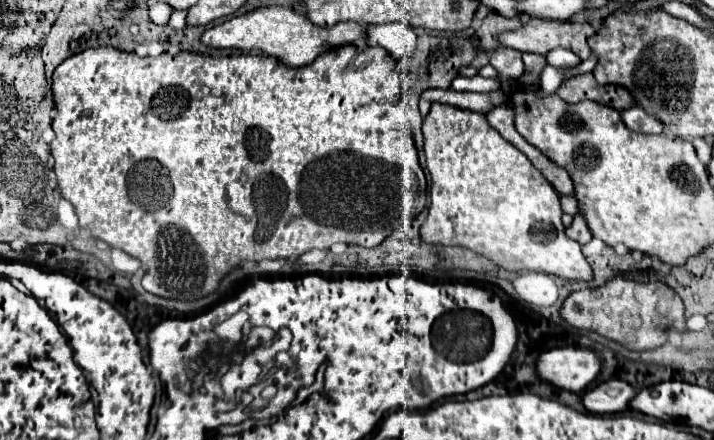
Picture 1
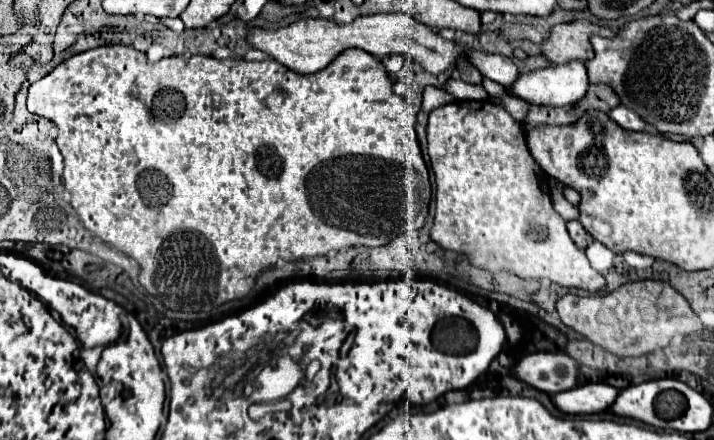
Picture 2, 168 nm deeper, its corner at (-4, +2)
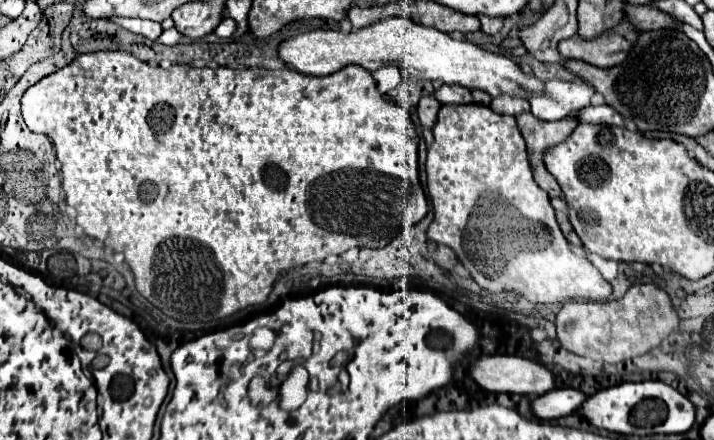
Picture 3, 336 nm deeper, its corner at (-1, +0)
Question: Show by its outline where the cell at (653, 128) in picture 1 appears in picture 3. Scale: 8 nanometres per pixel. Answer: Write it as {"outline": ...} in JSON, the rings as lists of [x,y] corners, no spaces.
{"outline":[[[607,104],[587,106],[577,112],[577,118],[579,118],[579,122],[589,122],[589,124],[607,124],[607,126],[621,126],[621,128],[625,126],[623,116]]]}

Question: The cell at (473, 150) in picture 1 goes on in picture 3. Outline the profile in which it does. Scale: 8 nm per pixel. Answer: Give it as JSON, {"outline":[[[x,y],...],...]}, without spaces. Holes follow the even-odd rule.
{"outline":[[[483,104],[441,106],[437,122],[433,126],[433,136],[435,140],[433,146],[427,150],[425,168],[435,220],[431,222],[427,234],[433,242],[453,248],[459,262],[469,270],[469,274],[481,288],[489,292],[509,290],[541,304],[561,304],[571,298],[603,302],[609,298],[611,284],[595,270],[595,266],[587,258],[571,250],[569,242],[559,230],[555,210],[549,204],[549,196],[533,180],[525,140],[513,116],[497,114]],[[527,244],[535,246],[535,250],[519,252],[519,248],[527,248]]]}

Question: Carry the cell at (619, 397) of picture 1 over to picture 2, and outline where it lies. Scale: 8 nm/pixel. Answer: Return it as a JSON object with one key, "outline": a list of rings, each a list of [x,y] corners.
{"outline":[[[584,384],[574,390],[558,392],[552,396],[552,402],[564,414],[592,414],[606,410],[616,396],[618,390],[608,384]]]}

